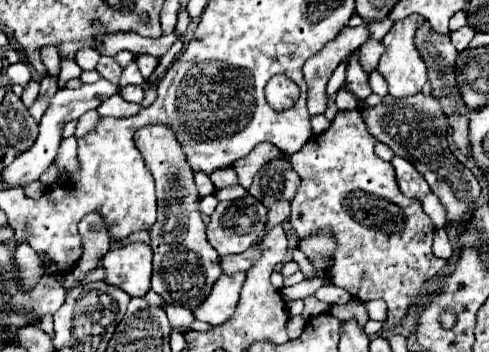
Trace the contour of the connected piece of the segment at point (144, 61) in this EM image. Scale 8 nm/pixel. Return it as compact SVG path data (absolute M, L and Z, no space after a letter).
M142 54L142 56L136 58L136 64L138 64L142 76L144 76L144 78L150 78L150 74L154 72L154 68L156 68L156 64L158 64L158 58L152 58L152 56L148 56L148 54Z

